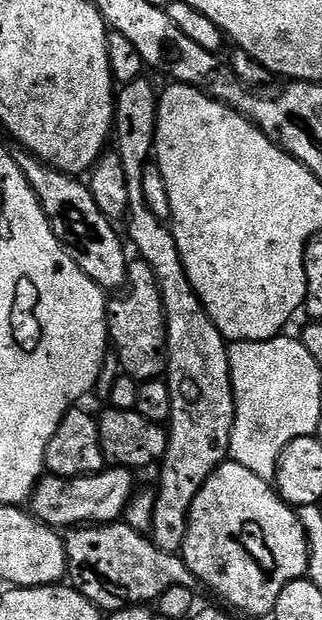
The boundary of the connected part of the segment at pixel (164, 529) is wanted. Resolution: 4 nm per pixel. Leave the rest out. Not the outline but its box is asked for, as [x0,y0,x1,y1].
[112,78,236,554]

